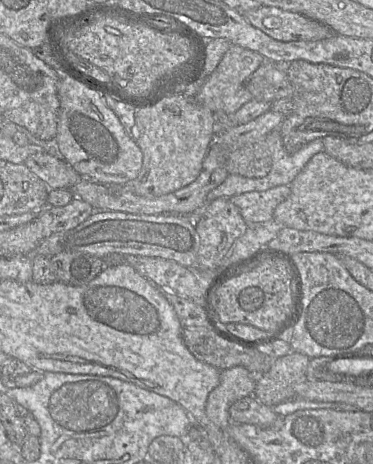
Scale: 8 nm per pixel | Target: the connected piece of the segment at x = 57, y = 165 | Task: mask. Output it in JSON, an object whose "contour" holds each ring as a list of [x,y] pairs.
{"contour":[[[46,152],[30,155],[24,165],[45,182],[49,189],[70,189],[81,179],[81,175],[70,164]]]}

